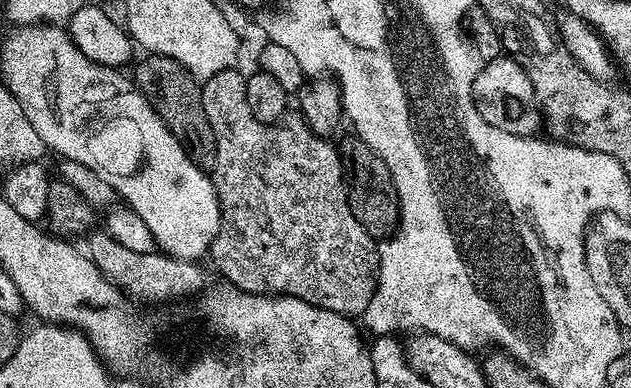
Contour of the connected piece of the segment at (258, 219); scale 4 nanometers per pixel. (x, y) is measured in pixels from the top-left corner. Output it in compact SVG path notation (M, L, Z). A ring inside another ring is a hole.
M235 66L214 73L202 83L200 92L202 109L216 143L214 182L220 202L220 228L210 252L213 265L240 291L249 291L252 295L289 295L339 315L363 316L376 292L376 276L380 270L377 240L352 223L352 215L348 215L344 203L324 203L324 207L332 207L332 211L324 211L332 219L304 219L304 215L296 219L296 207L288 211L288 203L280 203L280 187L272 187L276 183L272 175L276 175L276 163L280 163L280 139L274 125L258 121L250 113L246 78Z

